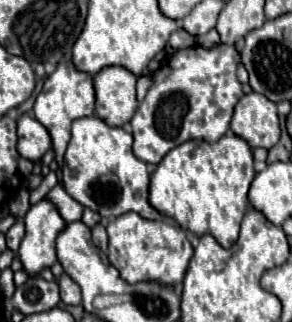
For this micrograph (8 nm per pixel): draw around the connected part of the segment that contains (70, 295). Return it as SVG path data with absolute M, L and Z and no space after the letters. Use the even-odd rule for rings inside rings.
M62 274L58 278L58 286L60 286L60 300L64 304L80 304L82 302L80 286L68 274Z

